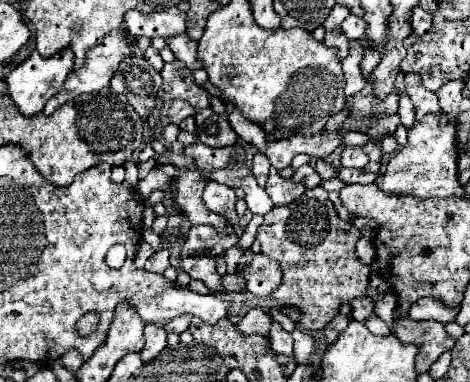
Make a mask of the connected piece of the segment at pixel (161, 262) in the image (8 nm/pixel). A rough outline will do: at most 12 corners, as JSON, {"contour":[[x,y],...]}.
{"contour":[[160,249],[148,257],[144,269],[164,273],[170,251]]}

